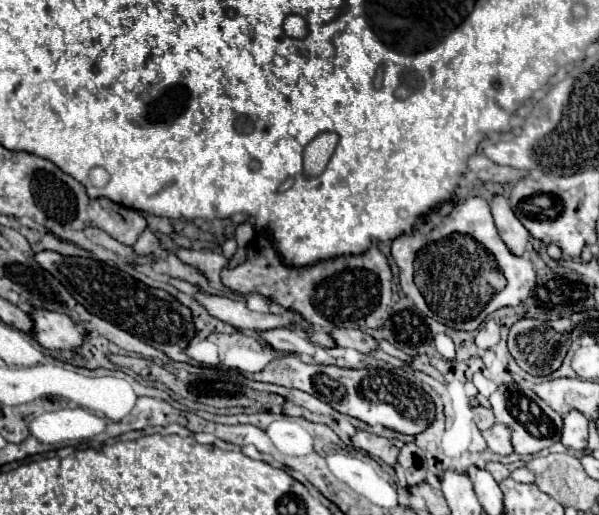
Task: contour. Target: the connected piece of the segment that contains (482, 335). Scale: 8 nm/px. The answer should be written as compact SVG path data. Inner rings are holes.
M486 322L480 328L478 336L476 336L476 346L478 348L492 348L492 346L498 344L498 340L500 340L500 328L498 328L498 324L496 322Z

